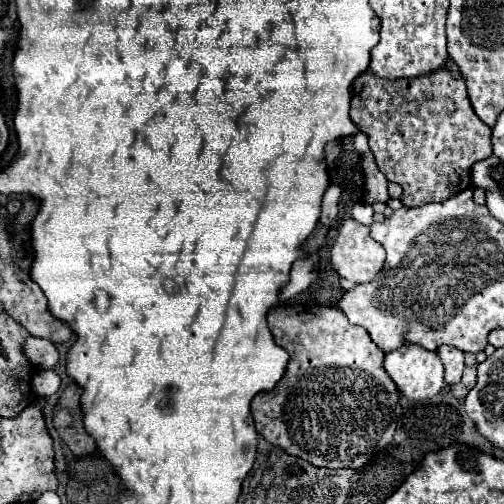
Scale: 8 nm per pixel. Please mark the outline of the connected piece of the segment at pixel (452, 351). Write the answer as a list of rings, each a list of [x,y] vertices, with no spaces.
[[[441,345],[437,349],[437,355],[439,359],[443,361],[445,365],[445,383],[447,385],[455,385],[461,381],[461,375],[463,375],[463,369],[465,369],[465,363],[463,363],[463,353],[455,347],[449,347],[449,345]]]

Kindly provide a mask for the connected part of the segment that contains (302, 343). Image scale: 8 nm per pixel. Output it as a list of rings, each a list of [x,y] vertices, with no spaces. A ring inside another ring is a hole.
[[[277,305],[269,309],[267,323],[277,345],[287,349],[289,363],[279,385],[273,391],[259,393],[251,403],[251,415],[257,433],[289,455],[297,455],[317,467],[363,467],[377,451],[391,443],[397,419],[401,415],[397,387],[393,387],[393,381],[389,379],[389,375],[385,375],[383,369],[385,355],[371,341],[369,333],[363,327],[351,325],[335,307],[311,307],[309,311],[303,311],[289,305]]]

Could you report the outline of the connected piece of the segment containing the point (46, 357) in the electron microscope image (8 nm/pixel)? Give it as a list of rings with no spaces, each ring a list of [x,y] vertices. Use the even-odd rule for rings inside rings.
[[[29,337],[25,341],[25,355],[33,365],[41,369],[51,369],[59,361],[59,351],[55,343],[41,337]]]

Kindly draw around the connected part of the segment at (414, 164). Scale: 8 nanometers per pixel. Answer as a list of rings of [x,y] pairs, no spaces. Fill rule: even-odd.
[[[439,69],[413,79],[381,79],[371,71],[361,73],[351,87],[351,119],[369,135],[369,145],[379,171],[403,187],[401,203],[405,207],[421,207],[441,203],[455,193],[471,187],[473,163],[487,159],[491,151],[491,127],[481,123],[473,113],[467,97],[465,79],[459,71]]]

